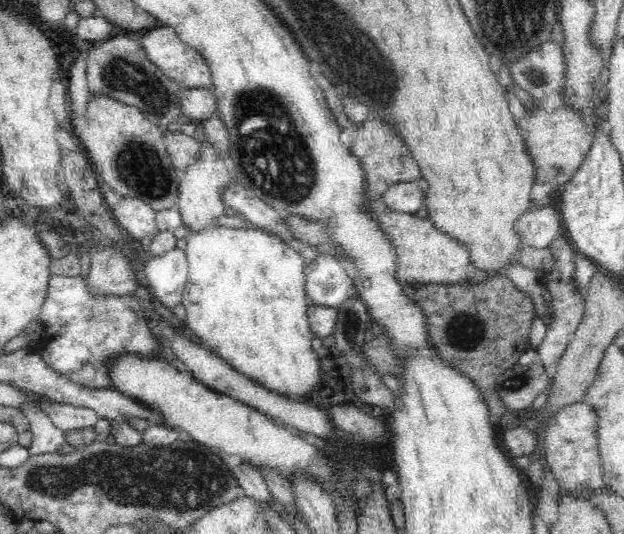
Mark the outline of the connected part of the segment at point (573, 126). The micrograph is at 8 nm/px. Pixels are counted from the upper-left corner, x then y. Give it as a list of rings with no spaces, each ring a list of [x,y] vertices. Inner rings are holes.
[[[567,105],[556,108],[557,112],[545,112],[544,108],[525,110],[525,116],[516,120],[519,130],[529,130],[527,148],[529,158],[535,164],[535,182],[551,182],[555,188],[567,184],[577,172],[585,155],[591,150],[592,133],[583,120],[583,113],[573,111]]]

